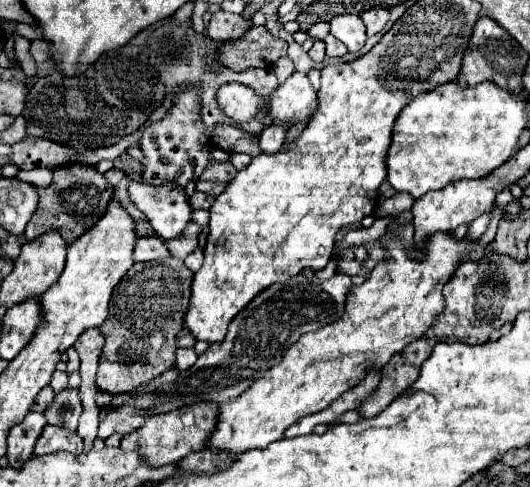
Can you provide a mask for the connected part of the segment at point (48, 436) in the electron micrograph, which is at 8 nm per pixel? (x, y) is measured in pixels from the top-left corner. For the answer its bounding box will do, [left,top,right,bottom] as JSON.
[32,425,80,457]

